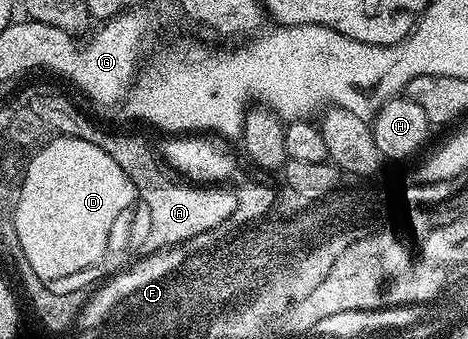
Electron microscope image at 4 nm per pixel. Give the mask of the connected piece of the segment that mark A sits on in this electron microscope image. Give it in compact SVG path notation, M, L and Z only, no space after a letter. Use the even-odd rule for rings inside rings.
M46 93L40 97L32 97L30 104L46 112L53 128L70 134L80 134L95 146L106 151L110 159L126 171L130 183L134 183L139 204L148 212L148 234L144 237L145 254L156 253L179 245L212 227L225 222L234 214L237 203L236 194L228 187L205 187L193 185L169 171L163 160L140 137L131 137L128 133L107 133L99 129L74 102L68 97ZM153 153L153 154L152 154Z

